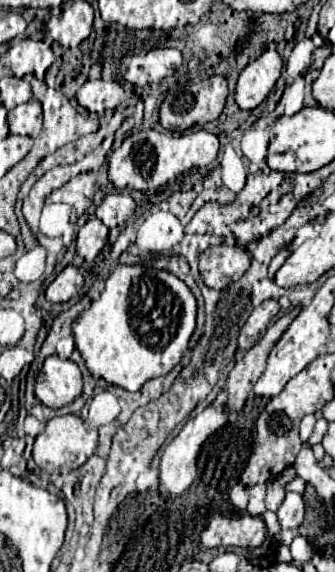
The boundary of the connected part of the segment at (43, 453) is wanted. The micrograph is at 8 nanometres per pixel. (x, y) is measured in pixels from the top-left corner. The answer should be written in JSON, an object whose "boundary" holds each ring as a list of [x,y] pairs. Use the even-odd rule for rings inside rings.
{"boundary":[[[62,415],[54,417],[46,423],[42,433],[34,441],[32,457],[36,465],[46,473],[68,473],[84,465],[98,447],[98,431],[92,429],[86,421],[76,415]]]}

